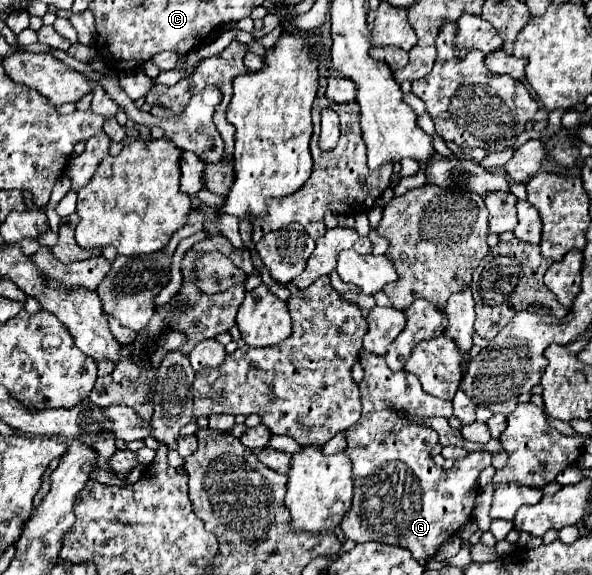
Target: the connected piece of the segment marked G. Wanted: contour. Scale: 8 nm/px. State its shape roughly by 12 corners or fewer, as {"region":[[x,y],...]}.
{"region":[[361,350],[345,430],[345,538],[433,558],[467,520],[491,454],[437,468],[453,416],[411,372]]}

